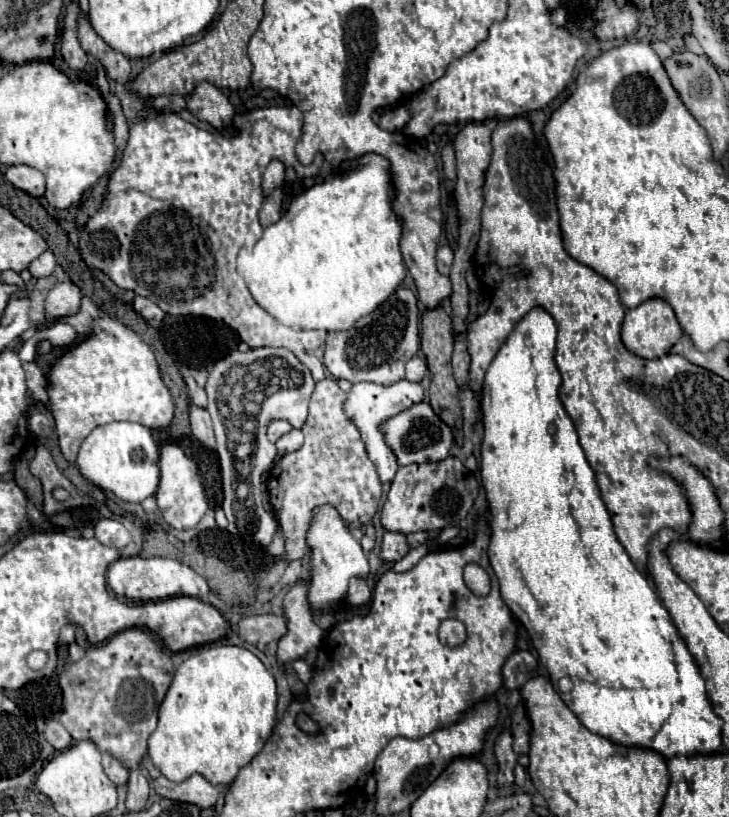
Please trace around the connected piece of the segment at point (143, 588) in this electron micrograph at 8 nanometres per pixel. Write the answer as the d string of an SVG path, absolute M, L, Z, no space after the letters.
M120 557L108 567L106 583L118 597L126 597L130 601L158 601L174 595L190 595L206 601L210 595L210 587L204 577L200 577L194 569L180 563L178 559L168 557Z

